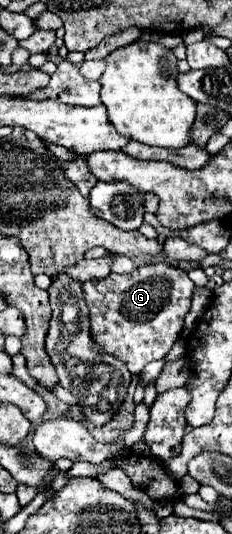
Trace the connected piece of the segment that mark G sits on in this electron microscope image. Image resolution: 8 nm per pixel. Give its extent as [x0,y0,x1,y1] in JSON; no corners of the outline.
[83,264,195,376]

